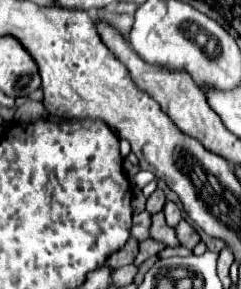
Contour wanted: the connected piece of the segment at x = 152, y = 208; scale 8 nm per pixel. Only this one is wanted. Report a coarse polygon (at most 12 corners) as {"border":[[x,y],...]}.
{"border":[[163,189],[147,199],[147,211],[151,215],[163,211],[165,193]]}

